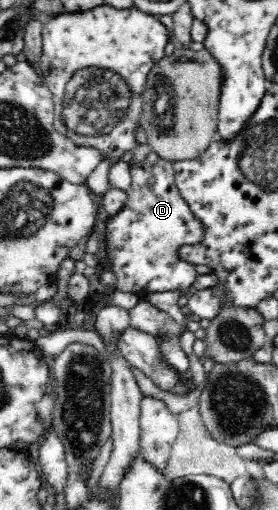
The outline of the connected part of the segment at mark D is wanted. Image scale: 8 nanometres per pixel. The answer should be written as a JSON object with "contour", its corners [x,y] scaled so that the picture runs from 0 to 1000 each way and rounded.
{"contour":[[[543,296],[496,325],[468,325],[478,359],[457,378],[457,400],[381,435],[385,512],[374,522],[410,533],[417,565],[478,573],[500,586],[536,573],[665,569],[712,541],[701,518],[651,508],[644,486],[730,467],[730,441],[694,424],[629,363],[619,318]]]}

